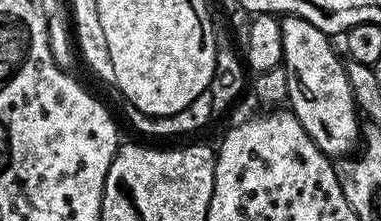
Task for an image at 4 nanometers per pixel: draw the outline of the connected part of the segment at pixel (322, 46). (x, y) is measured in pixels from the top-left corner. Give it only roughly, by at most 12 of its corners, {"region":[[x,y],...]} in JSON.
{"region":[[306,19],[280,21],[289,110],[326,156],[361,120],[342,57]]}

